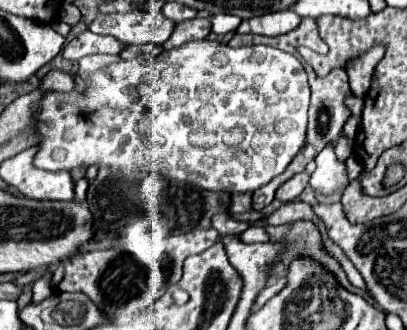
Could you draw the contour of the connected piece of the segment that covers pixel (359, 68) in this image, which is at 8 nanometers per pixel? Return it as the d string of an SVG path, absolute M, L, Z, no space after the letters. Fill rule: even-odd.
M380 46L362 54L362 58L358 62L354 62L354 66L350 66L350 70L346 70L348 78L350 78L350 88L354 90L354 94L358 98L366 96L366 90L370 88L370 74L374 72L374 62L378 58L382 58L382 48Z

